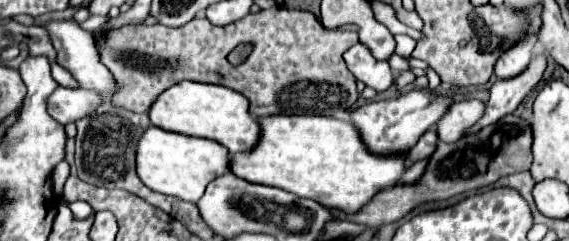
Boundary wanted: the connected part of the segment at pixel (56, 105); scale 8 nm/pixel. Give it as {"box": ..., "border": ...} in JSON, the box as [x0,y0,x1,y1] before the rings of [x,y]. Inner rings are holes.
{"box":[49,88,105,126],"border":[[[57,88],[49,98],[49,114],[63,126],[89,116],[95,108],[105,104],[103,94],[91,90]]]}

